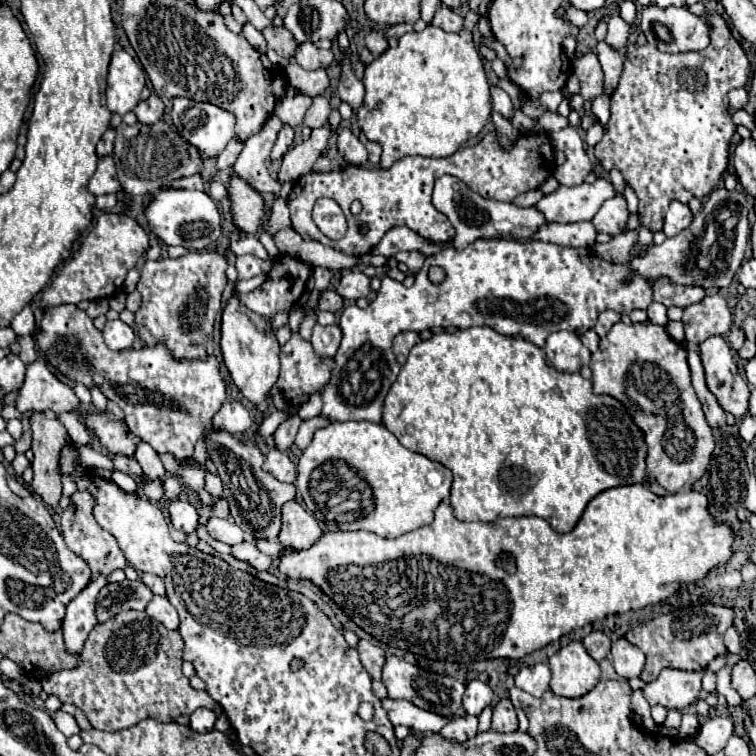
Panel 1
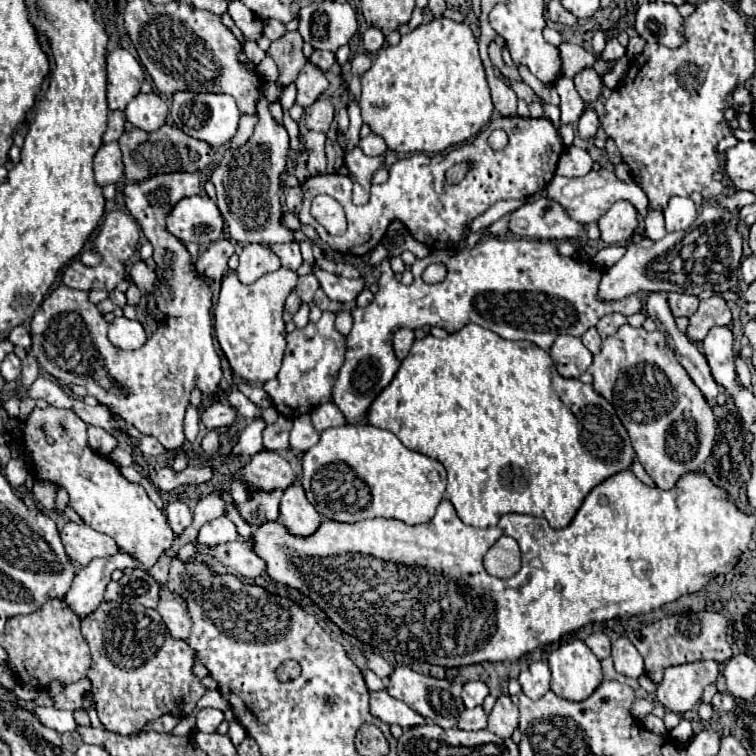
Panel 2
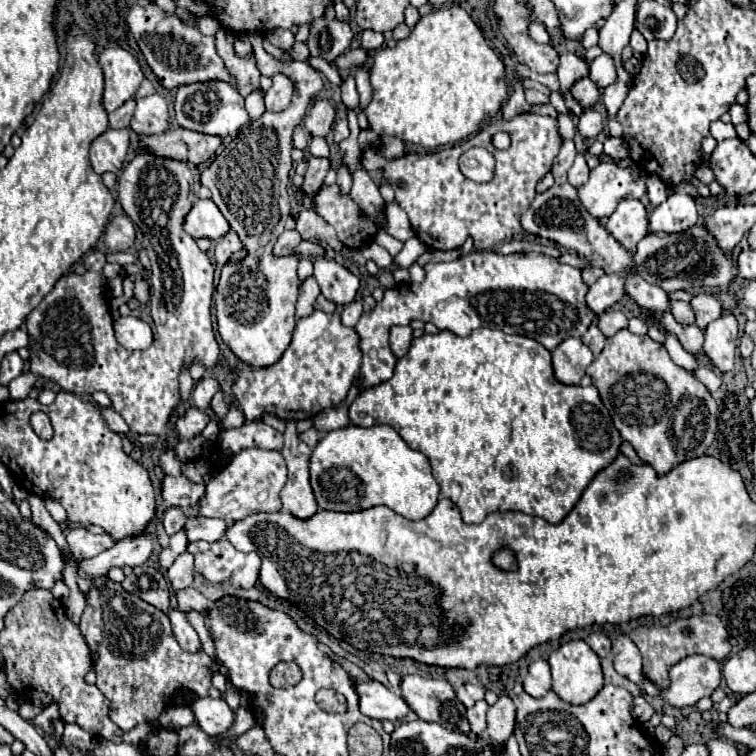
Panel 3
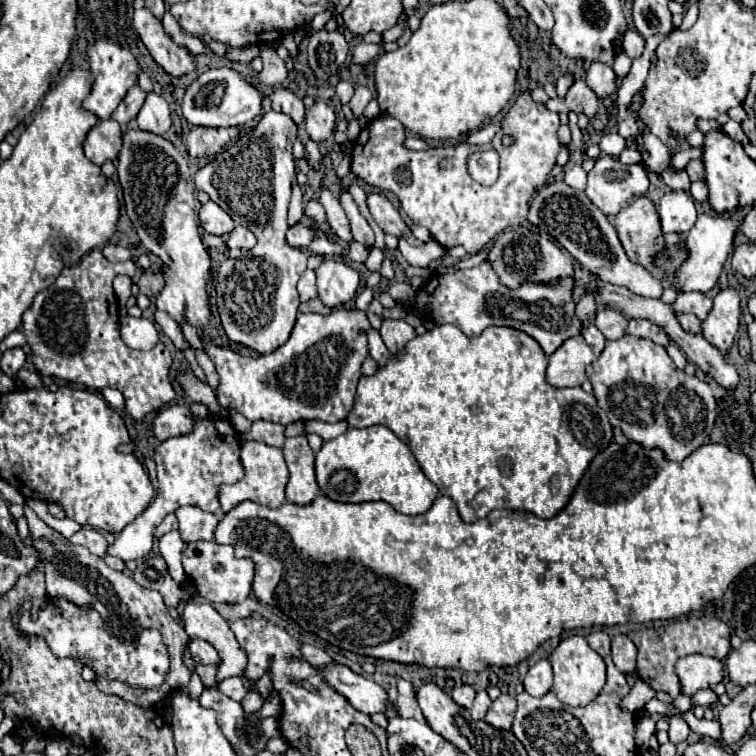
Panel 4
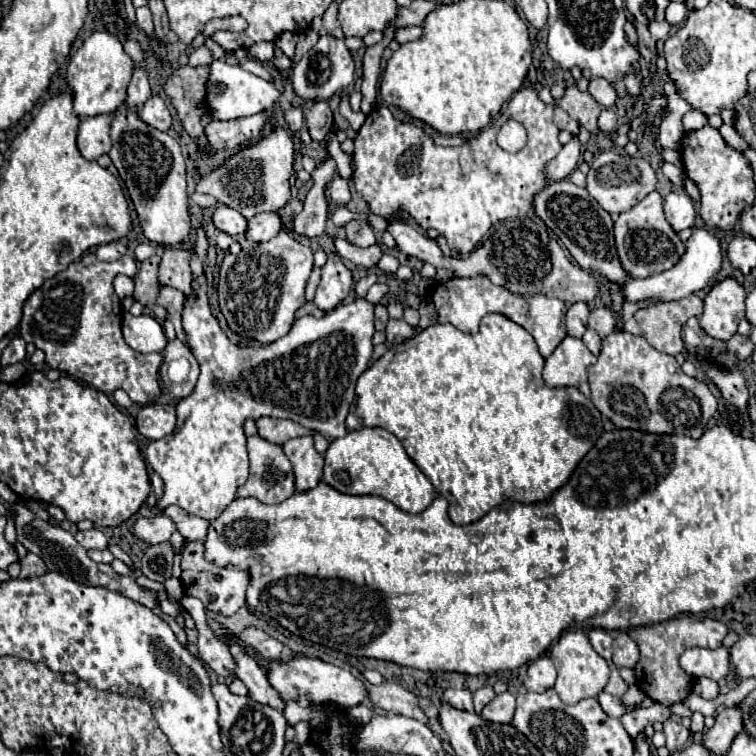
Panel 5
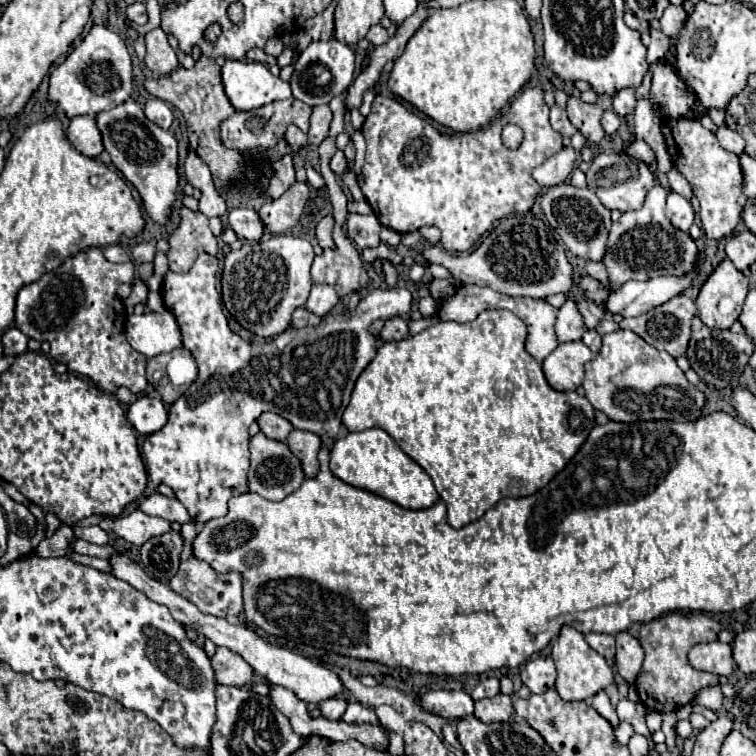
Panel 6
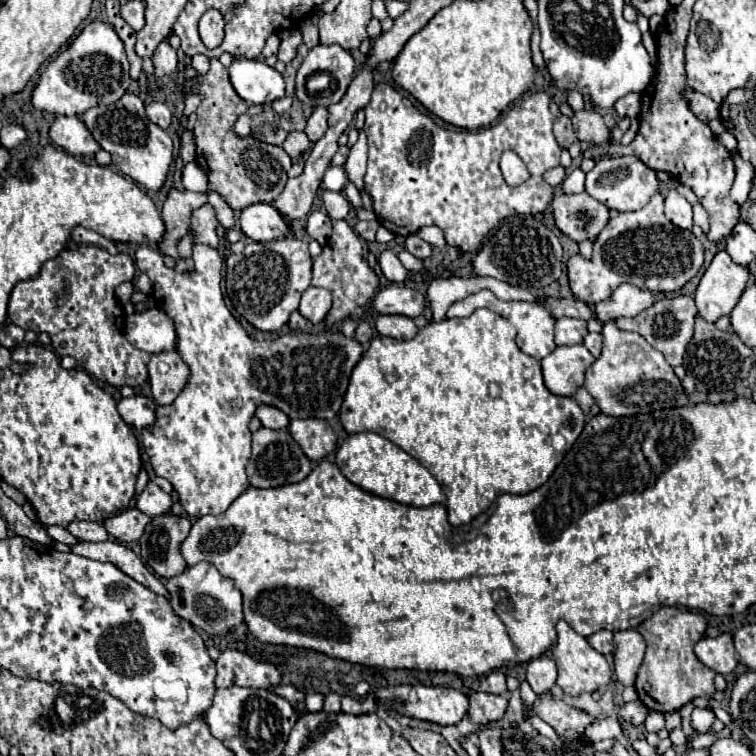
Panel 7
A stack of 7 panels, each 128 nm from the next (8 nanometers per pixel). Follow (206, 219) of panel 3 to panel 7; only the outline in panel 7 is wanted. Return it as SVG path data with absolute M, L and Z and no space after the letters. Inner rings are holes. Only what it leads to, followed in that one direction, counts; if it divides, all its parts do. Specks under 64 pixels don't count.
M252 204L240 212L240 228L242 232L256 240L268 242L278 240L290 232L290 224L272 204Z

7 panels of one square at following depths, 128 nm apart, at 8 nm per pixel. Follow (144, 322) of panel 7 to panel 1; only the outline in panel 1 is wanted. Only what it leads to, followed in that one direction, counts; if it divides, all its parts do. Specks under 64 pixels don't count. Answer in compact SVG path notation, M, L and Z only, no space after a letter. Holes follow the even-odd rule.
M108 320L104 326L104 340L112 350L126 350L134 342L132 326L124 324L122 320Z

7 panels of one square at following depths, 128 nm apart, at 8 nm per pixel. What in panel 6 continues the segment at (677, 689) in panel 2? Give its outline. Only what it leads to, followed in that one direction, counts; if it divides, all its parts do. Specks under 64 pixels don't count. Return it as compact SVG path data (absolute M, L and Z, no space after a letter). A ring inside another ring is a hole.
M706 642L696 644L688 652L688 660L696 670L712 672L716 676L730 676L734 672L734 660L732 660L732 648L724 642Z

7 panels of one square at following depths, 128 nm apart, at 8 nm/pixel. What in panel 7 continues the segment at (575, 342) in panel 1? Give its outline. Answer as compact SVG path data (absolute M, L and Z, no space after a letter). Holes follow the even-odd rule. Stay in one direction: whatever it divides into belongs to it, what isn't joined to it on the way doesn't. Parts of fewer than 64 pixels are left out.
M582 344L560 346L542 362L546 388L556 396L574 396L584 384L584 372L594 364L594 356Z

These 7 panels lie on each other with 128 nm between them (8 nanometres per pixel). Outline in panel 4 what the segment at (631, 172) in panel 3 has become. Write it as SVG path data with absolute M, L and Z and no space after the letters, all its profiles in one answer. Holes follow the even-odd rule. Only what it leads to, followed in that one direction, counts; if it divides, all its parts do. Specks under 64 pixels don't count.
M602 154L596 160L596 166L588 172L586 196L610 216L626 208L634 196L644 196L648 186L650 180L642 164L626 166L618 158Z

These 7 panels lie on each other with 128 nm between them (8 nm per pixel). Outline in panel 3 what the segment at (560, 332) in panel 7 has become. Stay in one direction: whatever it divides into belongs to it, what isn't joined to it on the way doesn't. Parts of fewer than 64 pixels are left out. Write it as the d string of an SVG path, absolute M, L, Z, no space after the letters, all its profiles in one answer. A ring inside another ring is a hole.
M604 274L602 278L598 278L586 294L588 308L594 314L602 314L604 310L612 308L614 302L624 296L624 278L626 274Z

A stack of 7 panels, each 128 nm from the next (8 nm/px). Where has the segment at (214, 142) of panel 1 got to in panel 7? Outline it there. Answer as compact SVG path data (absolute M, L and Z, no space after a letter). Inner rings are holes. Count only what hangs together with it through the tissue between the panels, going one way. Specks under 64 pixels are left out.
M234 58L228 72L230 72L230 82L234 90L248 104L274 102L284 96L282 74L260 60Z

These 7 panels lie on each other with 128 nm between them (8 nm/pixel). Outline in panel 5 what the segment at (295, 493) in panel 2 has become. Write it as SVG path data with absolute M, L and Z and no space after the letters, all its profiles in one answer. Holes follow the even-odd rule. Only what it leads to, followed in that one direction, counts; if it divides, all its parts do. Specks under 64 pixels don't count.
M300 436L288 440L284 446L284 454L294 466L296 474L296 490L304 492L322 480L322 468L324 468L324 458L314 450L314 440L312 436Z

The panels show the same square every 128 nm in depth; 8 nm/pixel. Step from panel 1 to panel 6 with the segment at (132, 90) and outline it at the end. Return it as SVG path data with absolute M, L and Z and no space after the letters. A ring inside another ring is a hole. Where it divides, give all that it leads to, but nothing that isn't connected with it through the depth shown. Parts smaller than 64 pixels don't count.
M92 26L86 38L76 46L68 58L50 72L48 100L60 108L68 120L74 116L96 116L108 108L126 102L134 88L134 74L128 48L124 40L106 26Z

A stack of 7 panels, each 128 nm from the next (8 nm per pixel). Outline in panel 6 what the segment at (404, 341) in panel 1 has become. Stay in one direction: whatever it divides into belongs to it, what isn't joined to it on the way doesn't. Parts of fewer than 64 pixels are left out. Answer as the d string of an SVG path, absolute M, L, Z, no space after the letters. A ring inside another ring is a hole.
M392 316L384 322L384 328L380 332L382 340L404 340L408 338L408 322L400 316Z

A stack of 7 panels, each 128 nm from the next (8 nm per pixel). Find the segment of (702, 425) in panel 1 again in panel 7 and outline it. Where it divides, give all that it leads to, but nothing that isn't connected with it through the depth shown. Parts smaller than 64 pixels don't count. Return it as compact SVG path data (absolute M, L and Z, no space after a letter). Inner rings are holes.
M610 320L604 324L602 338L604 338L602 354L586 370L584 386L604 414L632 416L688 404L688 396L680 380L676 378L672 366L666 362L664 354L652 348L640 334L624 332L616 328L616 324Z

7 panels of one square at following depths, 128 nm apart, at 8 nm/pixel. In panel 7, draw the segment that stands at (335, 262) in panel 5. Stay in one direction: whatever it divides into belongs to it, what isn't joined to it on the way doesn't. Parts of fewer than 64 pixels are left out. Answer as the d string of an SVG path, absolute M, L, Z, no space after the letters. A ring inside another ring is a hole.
M312 212L306 230L312 240L318 240L324 246L328 242L328 236L332 234L332 220L324 212ZM308 288L302 294L298 312L312 324L320 324L332 306L332 296L324 288Z

